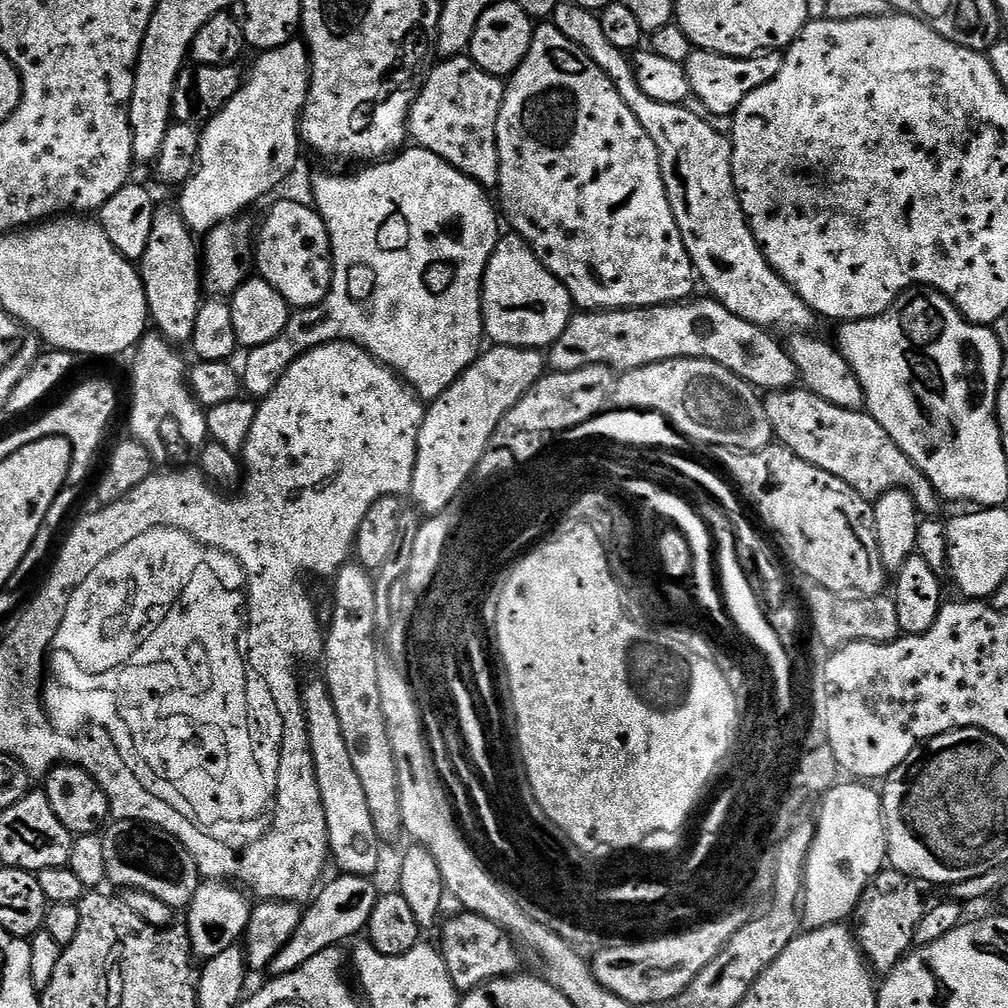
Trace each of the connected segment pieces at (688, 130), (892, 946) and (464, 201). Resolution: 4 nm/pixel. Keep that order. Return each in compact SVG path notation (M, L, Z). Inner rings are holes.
M561 2L554 10L551 23L562 30L570 42L586 49L590 58L612 79L618 94L622 94L622 102L630 106L638 122L642 122L642 130L646 130L656 144L670 210L674 210L682 242L703 287L705 284L726 310L760 328L785 328L788 334L811 333L815 329L812 327L818 323L816 313L772 269L736 196L731 139L715 131L699 111L691 112L684 104L654 102L654 98L644 94L636 81L629 53L606 42L597 13L588 12L571 2Z
M891 866L881 870L866 886L854 913L854 931L860 950L873 973L893 972L900 961L913 951L918 922L922 922L926 911L920 888L921 885L911 876L902 874Z
M419 146L411 147L405 147L403 150L397 151L387 162L376 162L371 166L361 167L364 169L357 176L327 176L326 173L320 172L313 178L313 198L311 197L311 199L314 201L316 211L323 216L326 222L326 230L332 243L332 285L330 286L330 294L318 306L293 311L289 315L286 330L282 330L282 334L278 334L278 338L251 349L245 355L248 357L244 360L244 368L242 367L242 388L249 397L263 398L269 396L274 390L274 386L278 386L278 382L295 360L300 356L305 356L314 348L320 348L323 344L347 342L366 349L379 364L385 364L397 376L405 380L415 390L417 396L425 402L431 402L441 396L480 355L482 351L480 339L483 341L486 336L484 311L480 301L480 293L484 291L484 271L492 252L496 248L496 242L502 235L500 224L496 221L497 209L494 204L494 209L492 209L492 204L488 201L489 193L476 180L470 179L469 176L462 174L454 166L450 166L450 162L438 158L438 154Z

